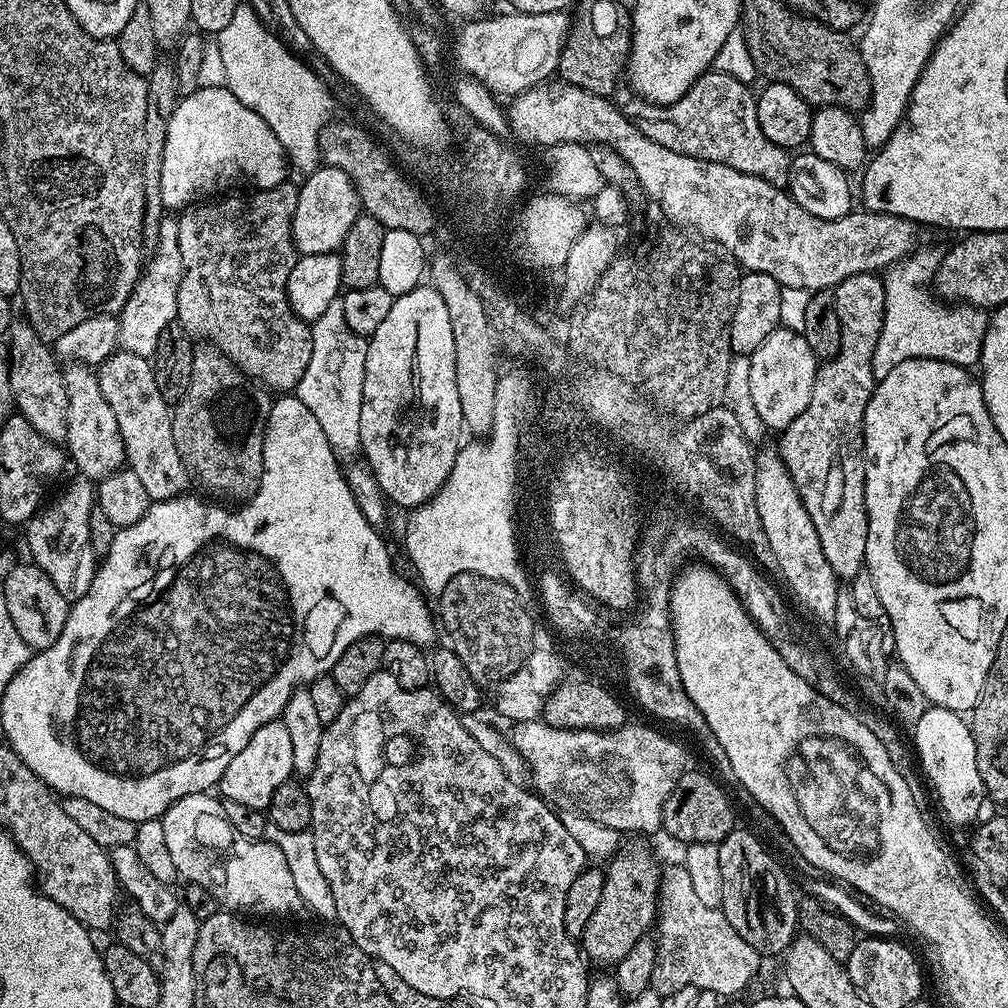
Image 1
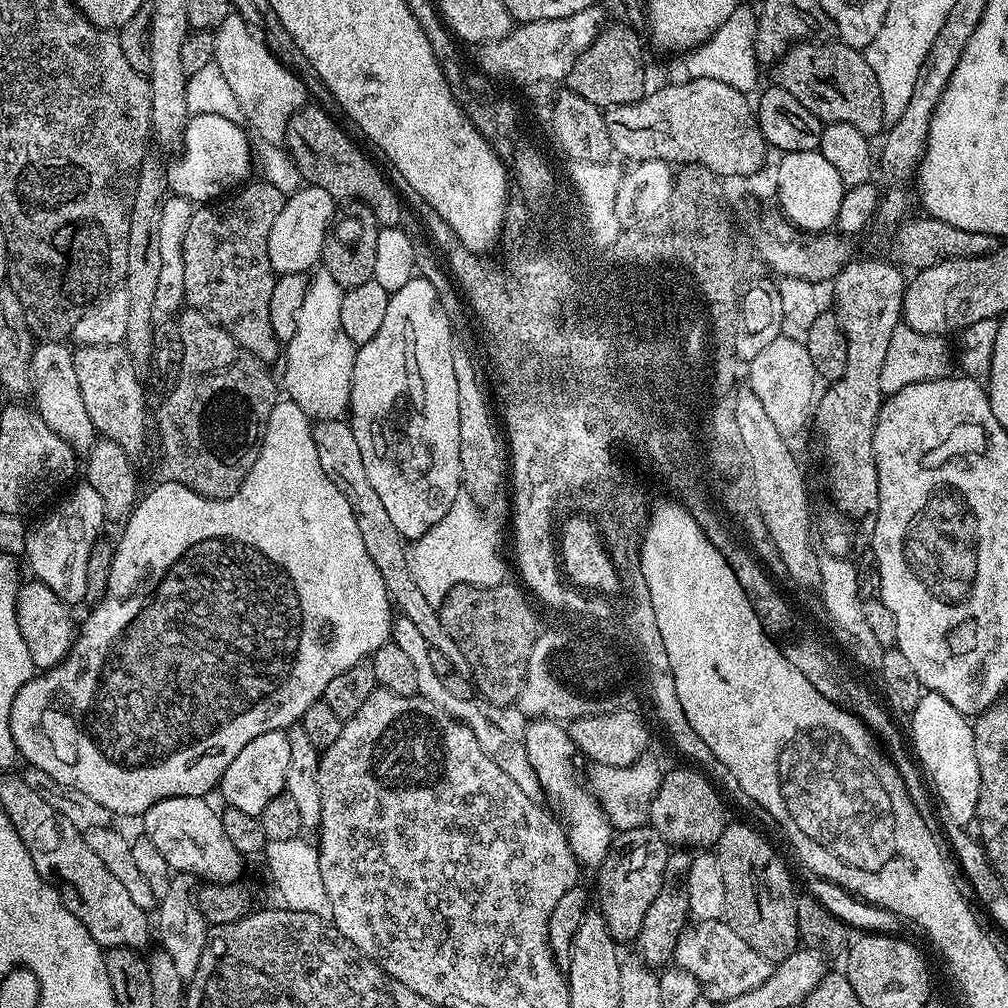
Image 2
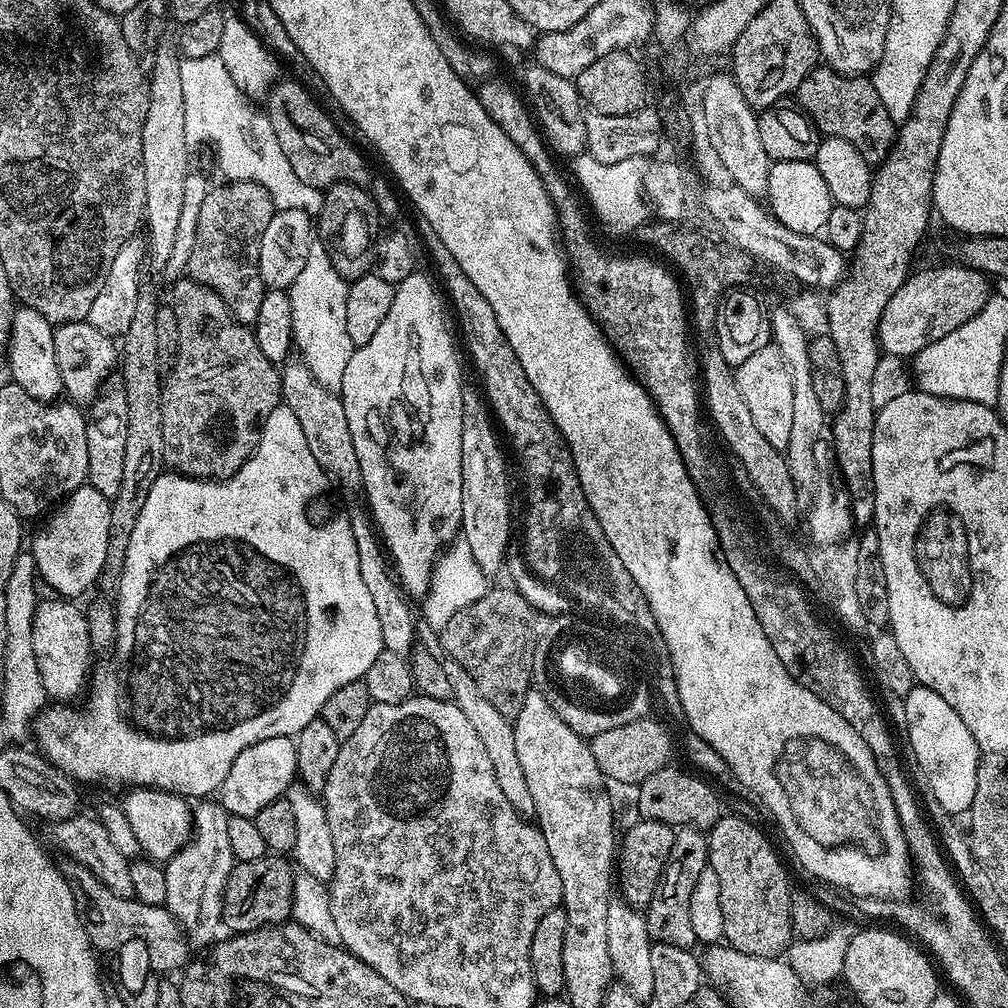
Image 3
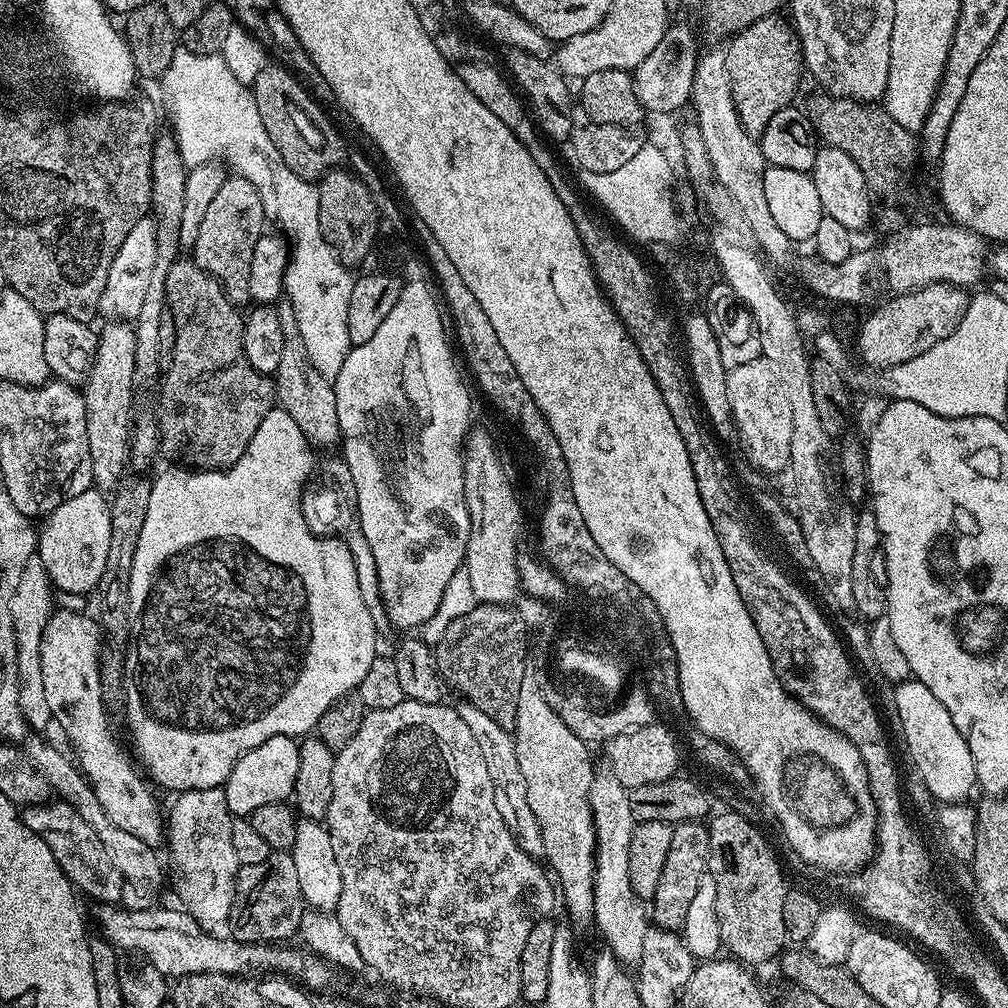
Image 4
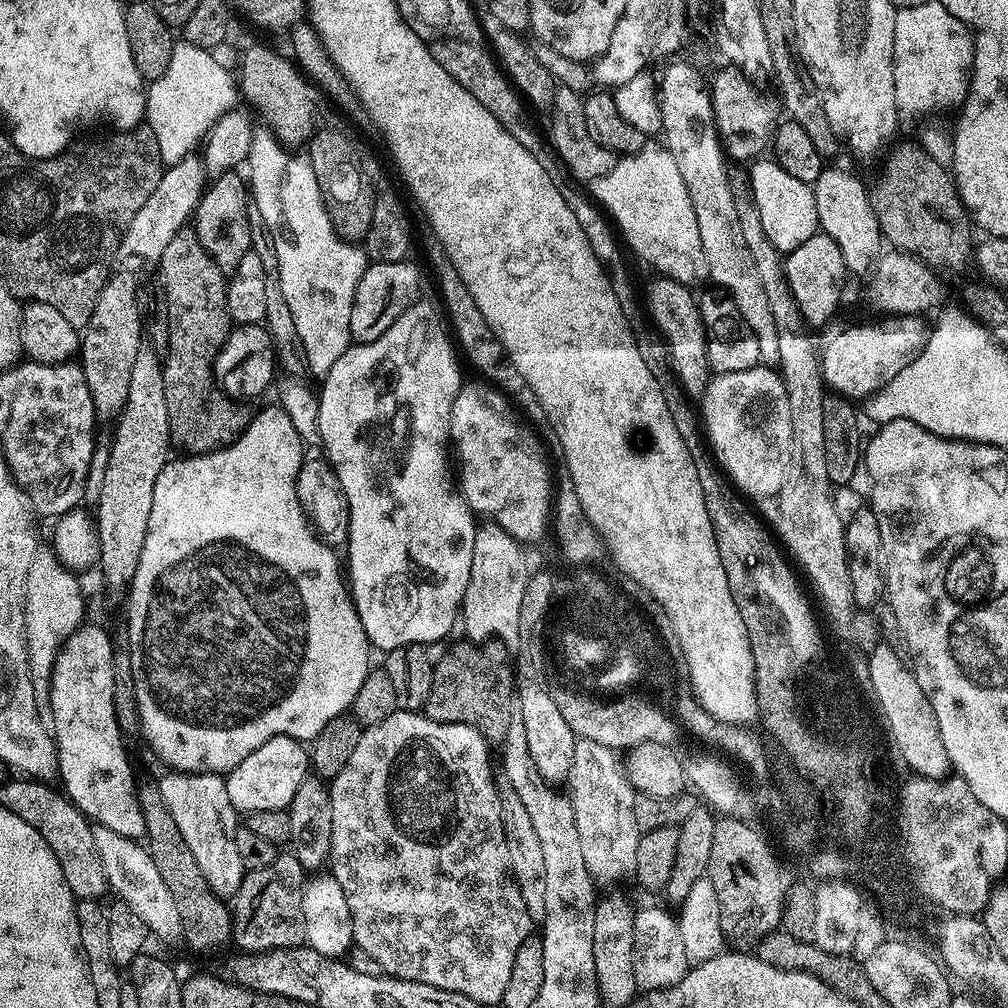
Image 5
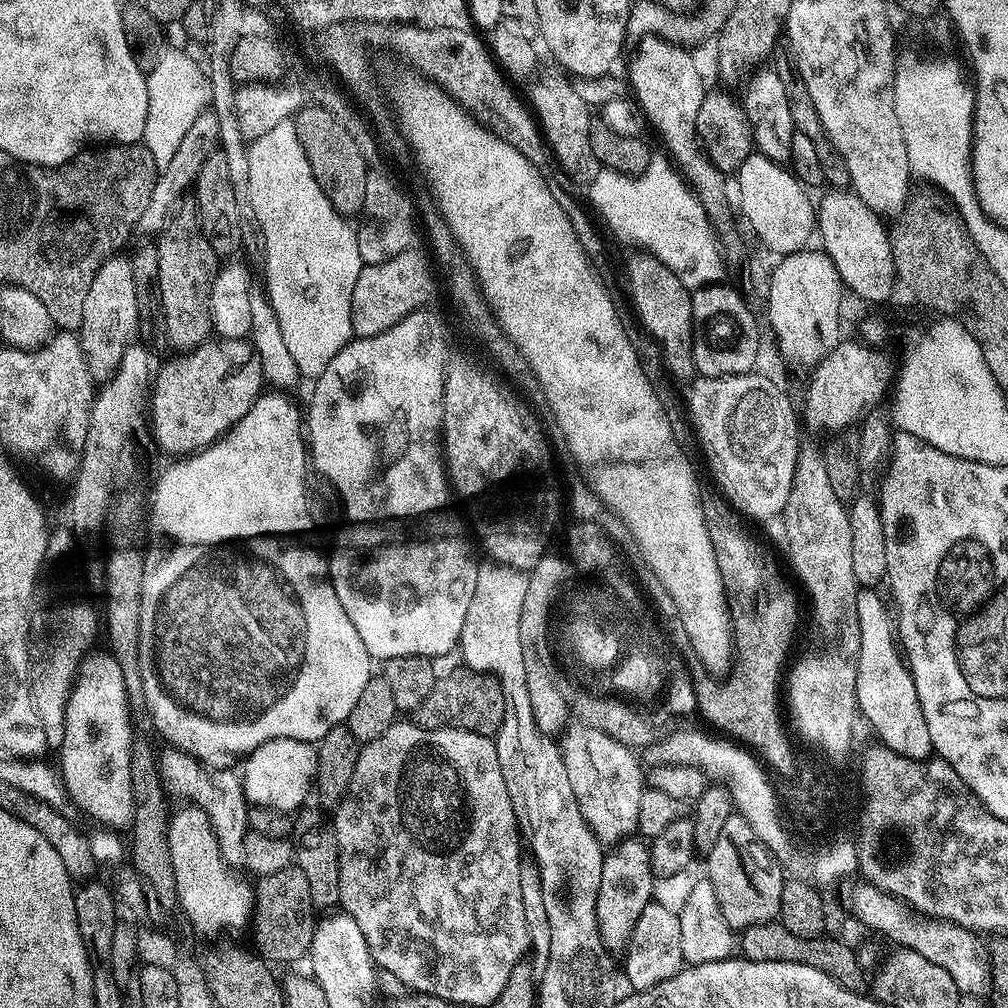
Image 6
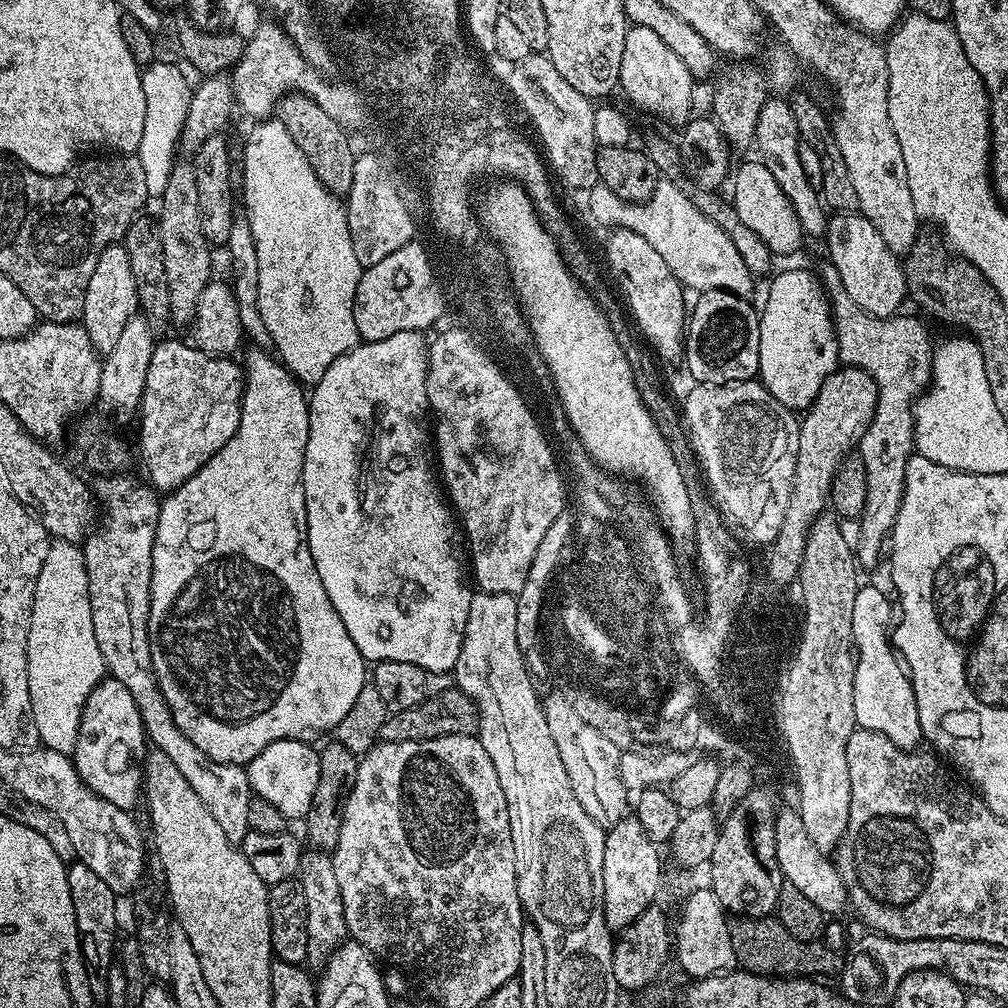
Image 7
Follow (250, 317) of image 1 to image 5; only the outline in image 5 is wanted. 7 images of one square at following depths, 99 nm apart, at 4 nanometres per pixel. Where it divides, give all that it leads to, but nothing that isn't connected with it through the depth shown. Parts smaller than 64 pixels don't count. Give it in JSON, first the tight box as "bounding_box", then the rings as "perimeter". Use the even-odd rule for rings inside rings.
{"bounding_box":[194,170,252,274],"perimeter":[[[233,170],[215,177],[204,188],[194,213],[196,237],[202,242],[206,254],[214,258],[214,262],[225,274],[235,272],[238,262],[242,262],[242,254],[252,248],[252,231],[248,221],[250,188],[245,177],[243,180],[240,174],[239,171]]]}

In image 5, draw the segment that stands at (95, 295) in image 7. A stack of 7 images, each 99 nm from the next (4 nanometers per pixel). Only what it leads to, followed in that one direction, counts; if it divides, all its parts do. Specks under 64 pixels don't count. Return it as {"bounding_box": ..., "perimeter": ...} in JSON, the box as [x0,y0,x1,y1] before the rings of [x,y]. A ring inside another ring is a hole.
{"bounding_box":[78,270,142,422],"perimeter":[[[122,270],[109,275],[88,327],[82,332],[78,360],[86,374],[86,386],[94,402],[96,419],[100,422],[115,421],[124,411],[126,394],[130,394],[130,366],[134,366],[134,357],[142,347],[142,320],[140,324],[136,284],[137,279]]]}

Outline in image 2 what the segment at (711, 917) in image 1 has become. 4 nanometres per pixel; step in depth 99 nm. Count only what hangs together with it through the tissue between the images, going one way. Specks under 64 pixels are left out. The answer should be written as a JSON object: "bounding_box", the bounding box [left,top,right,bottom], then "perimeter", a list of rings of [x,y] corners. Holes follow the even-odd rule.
{"bounding_box":[674,920,774,1002],"perimeter":[[[697,920],[689,923],[678,938],[674,957],[675,967],[686,970],[698,978],[703,995],[713,1002],[738,998],[754,986],[762,986],[770,978],[774,967],[773,961],[762,958],[758,950],[750,950],[738,934],[724,920]]]}

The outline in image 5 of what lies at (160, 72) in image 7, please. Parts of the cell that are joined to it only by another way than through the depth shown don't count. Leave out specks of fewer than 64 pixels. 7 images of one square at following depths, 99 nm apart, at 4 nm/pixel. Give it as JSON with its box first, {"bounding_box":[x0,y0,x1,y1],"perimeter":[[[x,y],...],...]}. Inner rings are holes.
{"bounding_box":[144,43,238,165],"perimeter":[[[173,43],[170,66],[166,66],[166,74],[147,85],[144,101],[146,126],[158,138],[158,154],[162,154],[164,165],[177,164],[191,155],[209,129],[235,109],[236,100],[238,84],[233,73],[218,66],[209,49]]]}

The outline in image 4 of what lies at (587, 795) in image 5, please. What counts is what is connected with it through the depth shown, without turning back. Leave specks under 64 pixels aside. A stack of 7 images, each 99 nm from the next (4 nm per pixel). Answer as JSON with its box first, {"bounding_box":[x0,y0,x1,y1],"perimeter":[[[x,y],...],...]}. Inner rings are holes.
{"bounding_box":[590,770,650,966],"perimeter":[[[607,770],[597,771],[590,786],[590,806],[596,831],[596,869],[594,870],[594,908],[596,918],[594,928],[600,931],[605,940],[607,951],[613,952],[625,966],[639,965],[642,958],[642,941],[646,938],[646,930],[650,926],[650,912],[646,902],[634,894],[634,886],[630,886],[630,838],[637,826],[637,820],[630,810],[629,789],[621,786],[618,778]]]}

